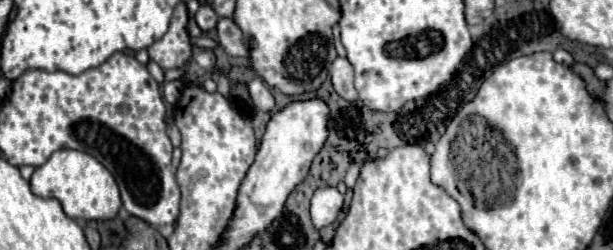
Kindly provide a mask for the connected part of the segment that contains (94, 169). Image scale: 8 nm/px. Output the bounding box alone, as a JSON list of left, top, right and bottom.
[32,149,122,221]

